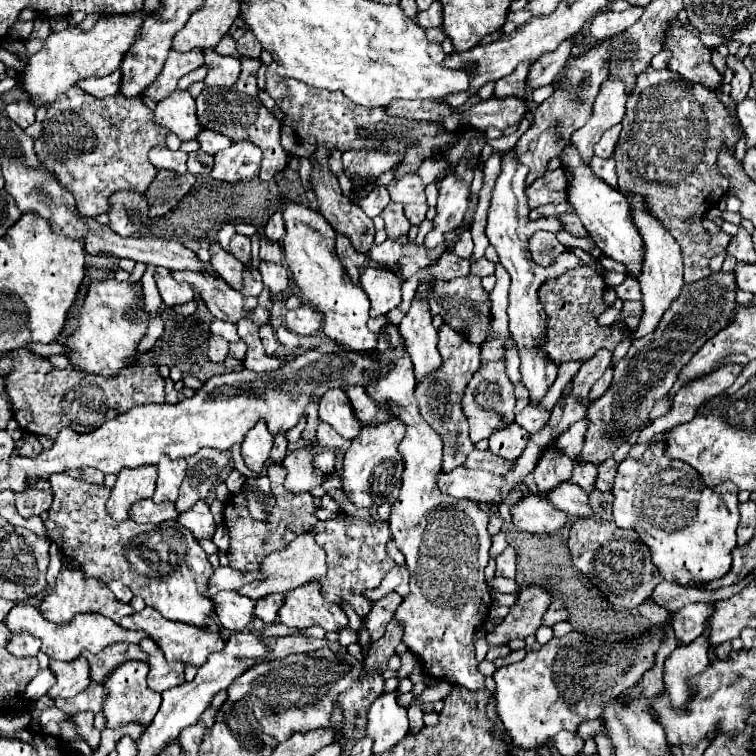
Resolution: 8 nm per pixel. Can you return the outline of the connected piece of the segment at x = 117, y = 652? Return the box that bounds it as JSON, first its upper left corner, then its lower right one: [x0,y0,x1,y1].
[84,642,148,684]

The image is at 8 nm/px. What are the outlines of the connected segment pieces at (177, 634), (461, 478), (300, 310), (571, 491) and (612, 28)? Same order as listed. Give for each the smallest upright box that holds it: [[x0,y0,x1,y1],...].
[[120,608,224,668],[438,466,506,504],[286,302,322,334],[522,482,592,518],[590,6,644,40]]

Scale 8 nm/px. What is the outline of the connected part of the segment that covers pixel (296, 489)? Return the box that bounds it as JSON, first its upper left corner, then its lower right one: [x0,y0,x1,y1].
[284,448,324,494]

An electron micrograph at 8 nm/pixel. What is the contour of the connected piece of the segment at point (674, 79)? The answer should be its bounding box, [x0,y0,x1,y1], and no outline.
[614,66,738,282]

